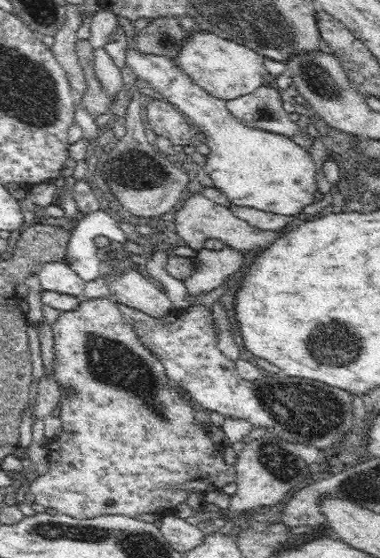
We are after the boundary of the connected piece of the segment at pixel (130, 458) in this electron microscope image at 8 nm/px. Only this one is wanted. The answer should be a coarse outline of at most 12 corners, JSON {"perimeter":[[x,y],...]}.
{"perimeter":[[110,297],[53,323],[36,503],[137,518],[236,481]]}

